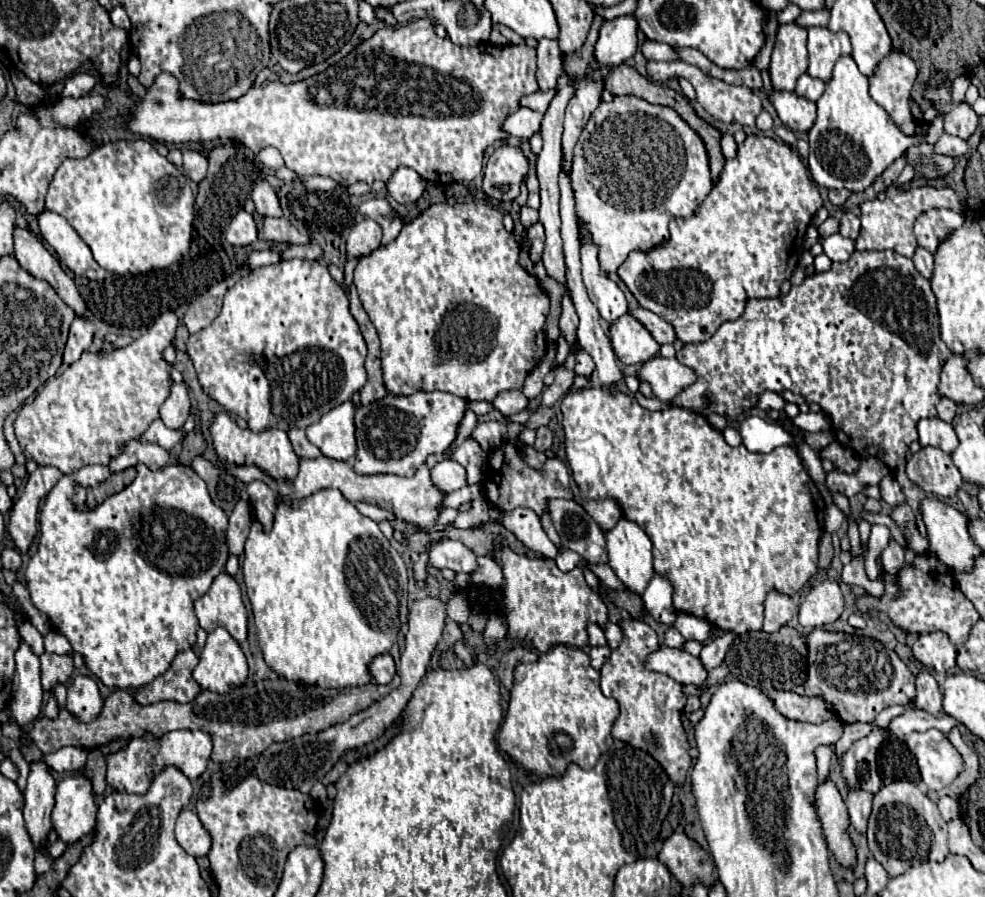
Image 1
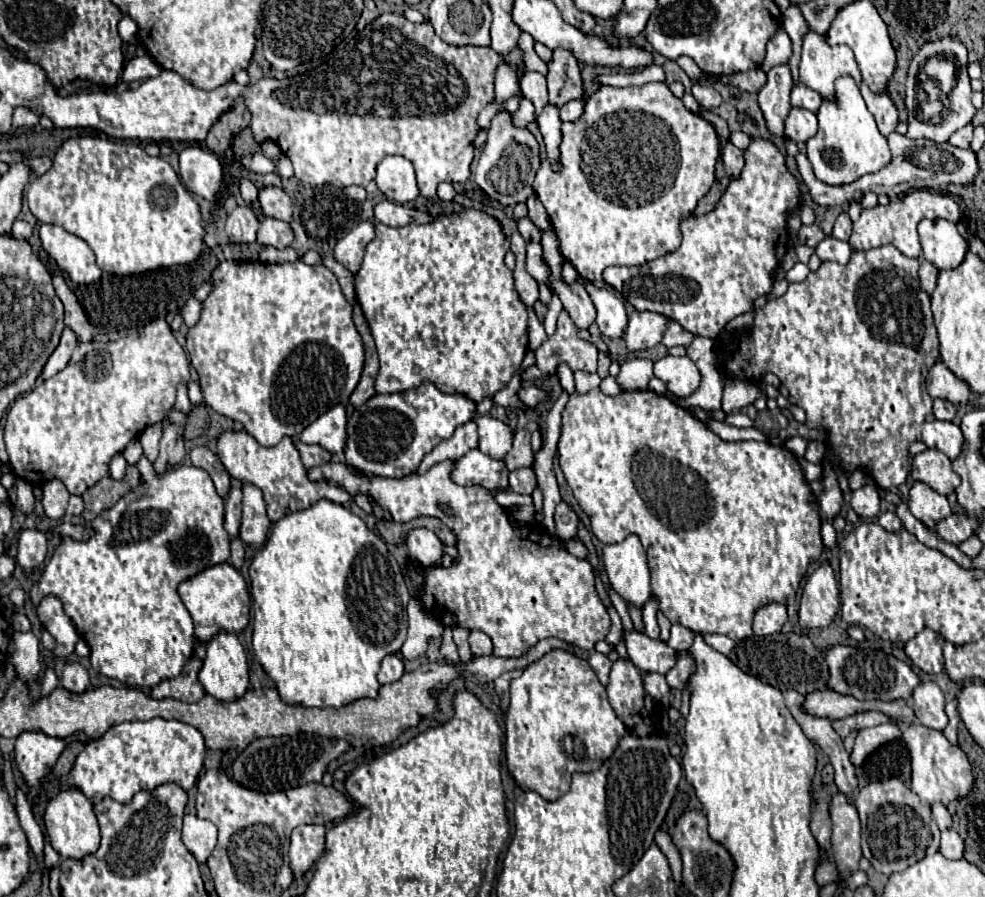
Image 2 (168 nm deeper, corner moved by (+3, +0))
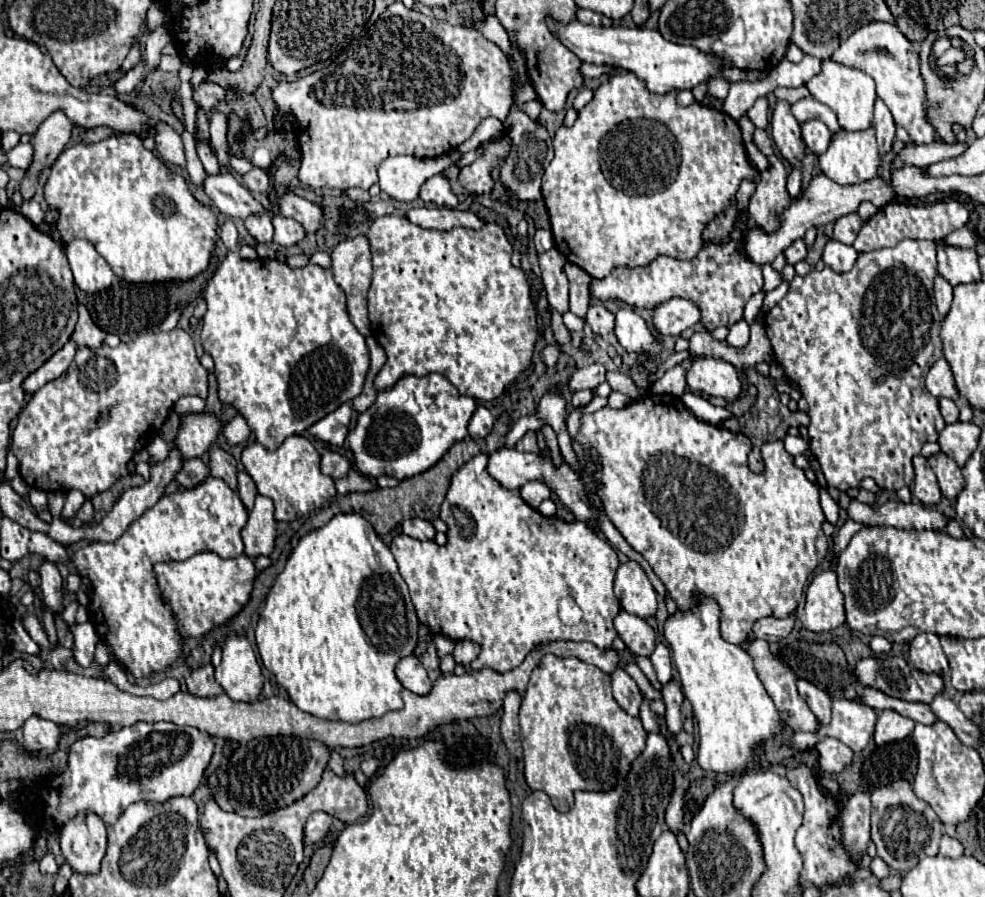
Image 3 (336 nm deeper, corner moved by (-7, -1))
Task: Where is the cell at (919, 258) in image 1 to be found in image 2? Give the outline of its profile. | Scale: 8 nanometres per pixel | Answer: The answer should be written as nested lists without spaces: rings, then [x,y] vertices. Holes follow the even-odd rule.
[[[921,262],[921,268],[919,268],[919,278],[921,278],[921,288],[927,292],[927,294],[933,294],[935,286],[937,286],[937,274],[939,270],[929,264],[929,262]]]

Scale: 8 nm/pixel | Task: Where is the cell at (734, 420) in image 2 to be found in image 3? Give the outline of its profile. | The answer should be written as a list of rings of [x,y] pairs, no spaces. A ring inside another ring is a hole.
[[[689,391],[681,397],[681,401],[685,403],[685,407],[697,419],[701,419],[705,423],[711,423],[711,425],[719,425],[719,421],[725,421],[725,419],[731,419],[733,417],[733,413],[727,411],[725,407],[715,407],[707,399],[703,399],[703,397],[695,395],[695,393],[689,393]]]

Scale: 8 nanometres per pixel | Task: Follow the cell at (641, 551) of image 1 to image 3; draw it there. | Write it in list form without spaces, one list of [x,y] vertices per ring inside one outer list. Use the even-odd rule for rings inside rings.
[[[629,559],[619,565],[615,577],[615,595],[627,613],[637,617],[651,617],[657,611],[657,593],[645,569]]]

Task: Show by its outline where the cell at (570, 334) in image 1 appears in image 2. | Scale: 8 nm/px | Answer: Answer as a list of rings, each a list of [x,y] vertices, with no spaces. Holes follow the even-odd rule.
[[[561,310],[557,332],[535,350],[535,366],[543,374],[553,374],[559,364],[567,364],[571,370],[597,372],[597,354],[599,350],[577,336],[573,320]]]

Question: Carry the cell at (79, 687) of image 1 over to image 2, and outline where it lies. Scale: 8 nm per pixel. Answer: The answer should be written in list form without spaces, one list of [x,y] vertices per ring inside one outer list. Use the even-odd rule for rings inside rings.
[[[67,662],[65,664],[61,684],[63,684],[63,688],[67,688],[71,692],[85,692],[85,690],[91,688],[89,674],[79,662]]]

